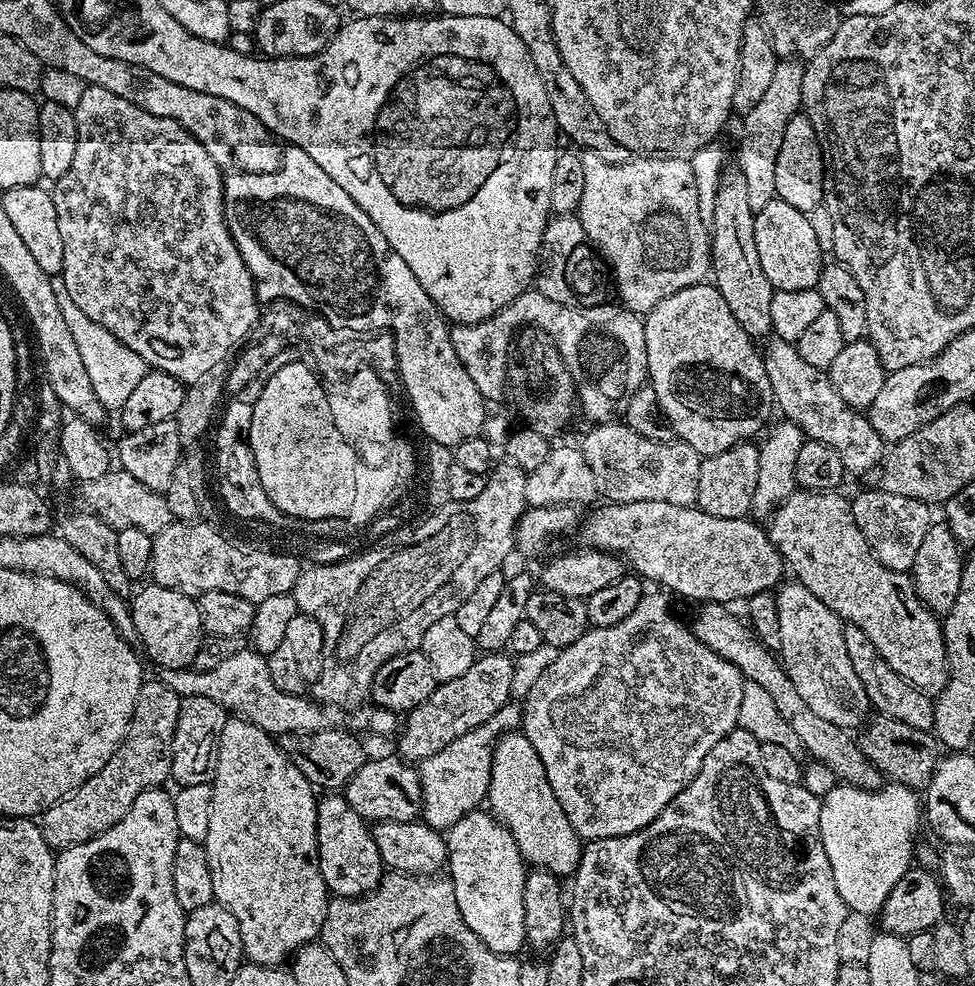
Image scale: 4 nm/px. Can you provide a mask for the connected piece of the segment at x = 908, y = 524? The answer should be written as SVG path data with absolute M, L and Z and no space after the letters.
M883 490L860 492L851 497L850 503L854 522L858 530L862 530L862 538L866 538L876 563L895 572L908 572L930 523L929 505Z

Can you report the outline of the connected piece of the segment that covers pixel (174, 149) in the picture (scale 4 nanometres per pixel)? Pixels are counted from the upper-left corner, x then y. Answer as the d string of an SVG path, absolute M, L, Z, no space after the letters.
M91 86L83 90L85 92L77 98L76 108L74 107L72 112L78 130L78 146L74 149L74 163L70 165L70 170L66 170L66 174L62 174L60 180L55 181L51 189L54 210L58 210L58 234L62 234L64 292L74 302L74 306L78 306L82 314L86 314L86 318L110 330L110 334L114 334L118 342L134 350L134 354L138 354L138 358L142 358L149 369L170 374L185 386L193 384L203 376L212 376L215 368L229 355L228 360L248 340L246 339L248 331L255 324L257 327L262 316L261 305L256 299L256 285L253 284L252 275L248 272L246 264L242 262L242 256L238 254L238 248L234 246L224 221L222 170L214 162L214 158L206 154L204 147L173 120L152 116L136 104L131 104L120 96L112 96L110 90Z

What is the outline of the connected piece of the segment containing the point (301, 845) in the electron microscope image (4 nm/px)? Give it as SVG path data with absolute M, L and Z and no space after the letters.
M230 718L224 723L220 743L216 745L214 753L214 771L210 781L214 794L214 802L210 802L210 830L206 830L206 838L202 841L206 850L206 858L210 858L210 875L214 878L215 903L220 904L226 910L230 910L230 914L234 914L234 922L238 922L245 957L251 963L269 966L283 965L303 944L313 943L319 937L330 899L328 887L322 878L320 859L318 858L318 838L316 837L316 827L318 826L317 793L314 791L311 782L302 774L302 770L298 770L298 766L294 766L294 762L290 762L287 751L281 745L279 748L276 744L279 743L273 737L258 726L254 726L249 720Z

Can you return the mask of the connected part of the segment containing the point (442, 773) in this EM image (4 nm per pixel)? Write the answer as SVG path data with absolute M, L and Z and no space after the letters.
M516 702L506 703L486 722L482 722L482 726L462 734L462 738L454 738L454 742L450 742L450 746L442 746L438 754L430 754L430 758L419 761L423 823L437 830L453 828L463 816L477 811L487 801L492 749L504 733L517 731L521 724L521 705Z

